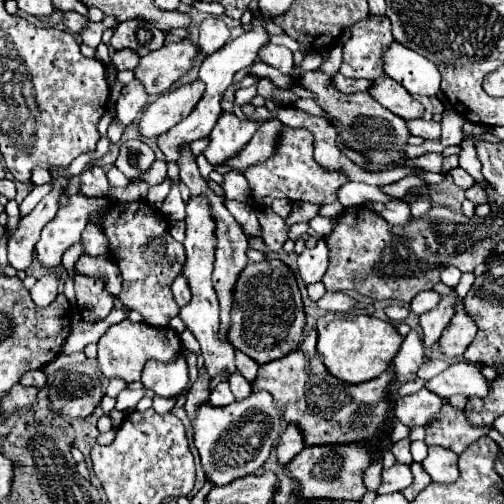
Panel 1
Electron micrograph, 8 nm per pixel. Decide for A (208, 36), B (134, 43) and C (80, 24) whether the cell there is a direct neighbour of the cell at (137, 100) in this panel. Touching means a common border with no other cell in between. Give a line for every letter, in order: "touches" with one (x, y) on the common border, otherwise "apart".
A: apart
B: apart
C: apart

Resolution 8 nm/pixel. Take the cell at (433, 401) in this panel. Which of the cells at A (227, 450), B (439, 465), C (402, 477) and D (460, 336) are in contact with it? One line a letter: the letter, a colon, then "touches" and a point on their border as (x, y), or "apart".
A: apart
B: apart
C: apart
D: apart

